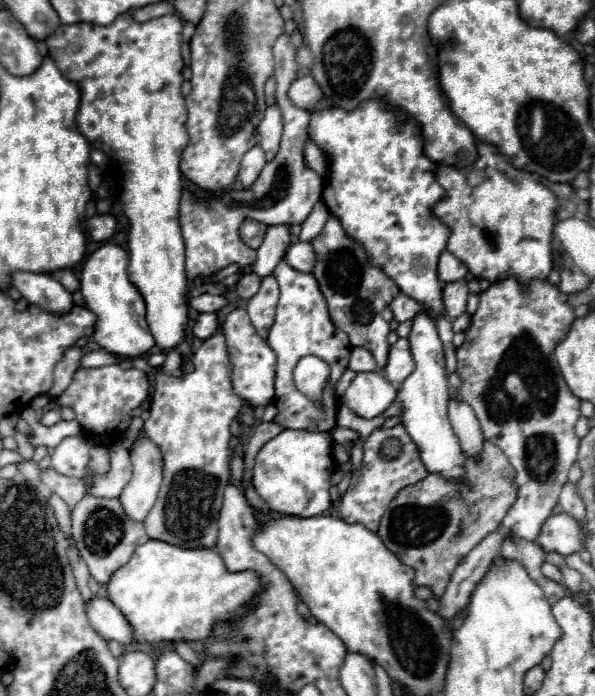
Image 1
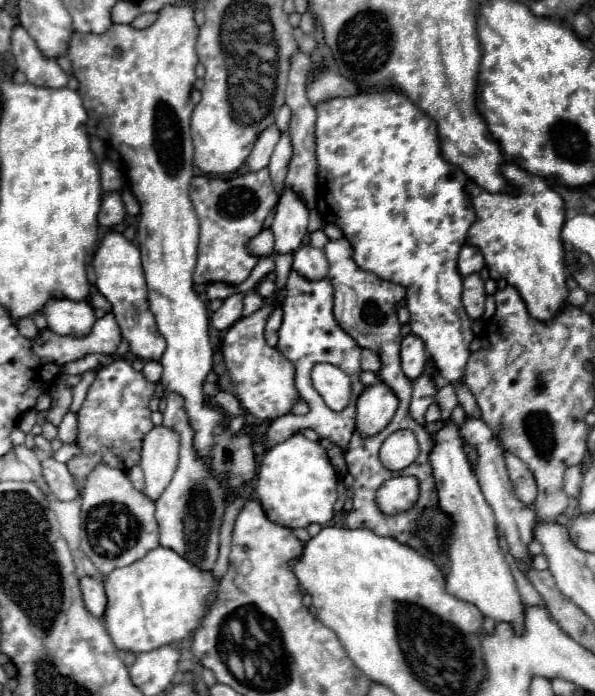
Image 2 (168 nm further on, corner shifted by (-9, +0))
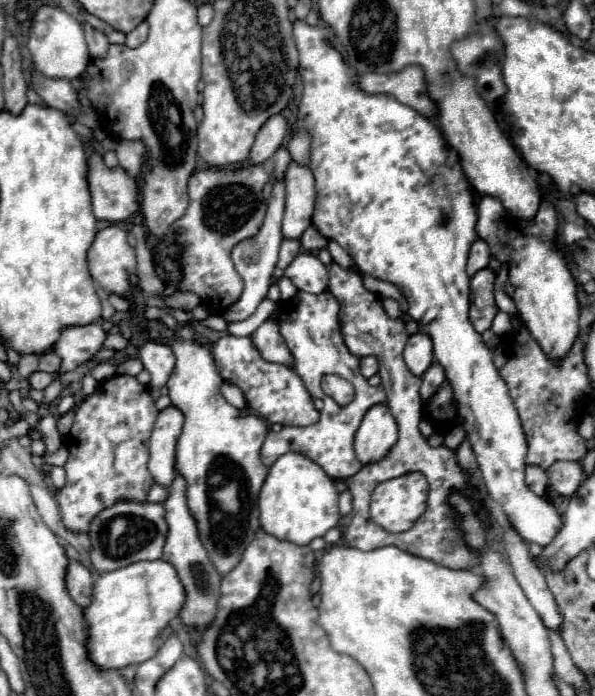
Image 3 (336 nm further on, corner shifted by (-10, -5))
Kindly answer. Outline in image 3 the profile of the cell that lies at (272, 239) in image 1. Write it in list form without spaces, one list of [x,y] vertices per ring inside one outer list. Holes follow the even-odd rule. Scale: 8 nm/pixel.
[[[290,163],[286,171],[286,213],[282,221],[284,239],[300,239],[306,227],[312,225],[314,199],[314,175],[310,169]]]

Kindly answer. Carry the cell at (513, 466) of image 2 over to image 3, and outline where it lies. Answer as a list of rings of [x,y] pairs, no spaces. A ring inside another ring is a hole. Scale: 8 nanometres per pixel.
[[[526,467],[526,483],[528,483],[530,491],[534,491],[536,495],[544,495],[544,491],[548,487],[546,471],[540,467]]]

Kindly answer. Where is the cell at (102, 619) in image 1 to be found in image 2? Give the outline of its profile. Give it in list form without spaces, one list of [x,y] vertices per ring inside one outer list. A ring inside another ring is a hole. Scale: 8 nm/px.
[[[81,576],[79,584],[81,584],[81,594],[83,594],[83,602],[85,602],[87,610],[93,616],[103,618],[105,604],[107,604],[103,582],[99,578],[93,578],[93,576]]]

